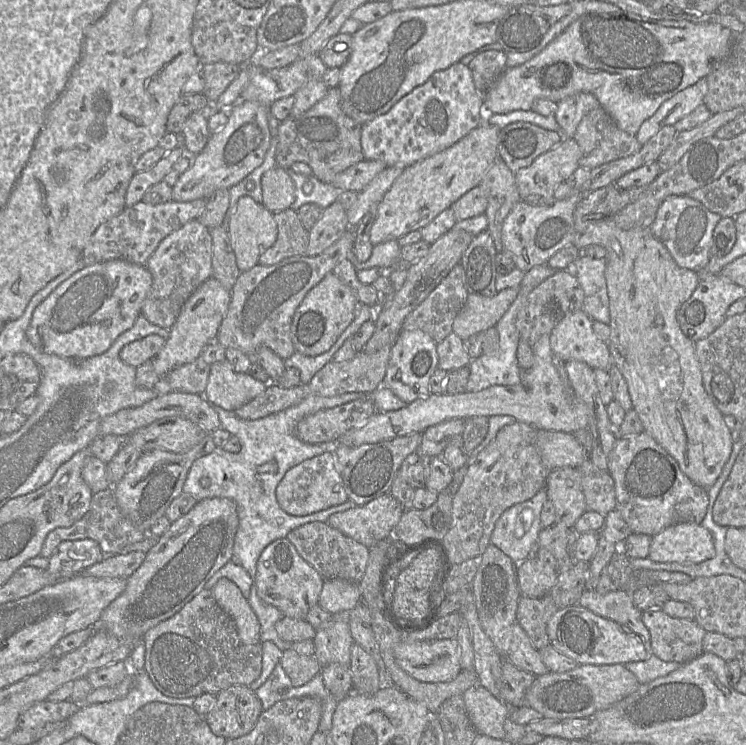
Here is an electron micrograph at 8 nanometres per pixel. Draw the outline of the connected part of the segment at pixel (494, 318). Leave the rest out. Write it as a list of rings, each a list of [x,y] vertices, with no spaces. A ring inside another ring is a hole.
[[[519,287],[499,291],[494,297],[468,294],[467,301],[453,322],[452,332],[462,340],[496,326],[517,297]]]

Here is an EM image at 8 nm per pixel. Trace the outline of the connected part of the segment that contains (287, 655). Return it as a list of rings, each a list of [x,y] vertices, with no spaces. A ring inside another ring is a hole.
[[[293,648],[284,650],[279,662],[294,686],[309,682],[322,669],[314,655],[300,655]]]

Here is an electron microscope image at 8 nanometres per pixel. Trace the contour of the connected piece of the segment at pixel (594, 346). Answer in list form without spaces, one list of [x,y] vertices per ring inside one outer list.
[[[581,309],[567,314],[550,333],[551,350],[554,356],[562,361],[577,360],[586,363],[593,369],[609,372],[613,363],[607,343],[599,339],[593,329],[593,320]]]

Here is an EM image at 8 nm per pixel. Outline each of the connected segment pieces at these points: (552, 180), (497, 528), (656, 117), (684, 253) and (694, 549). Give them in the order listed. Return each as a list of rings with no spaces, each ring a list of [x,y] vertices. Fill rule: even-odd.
[[[565,138],[558,146],[537,157],[534,162],[520,169],[515,174],[521,200],[529,195],[541,195],[543,197],[554,197],[554,192],[559,184],[573,177],[579,166],[581,149],[575,138]]]
[[[545,486],[530,500],[505,510],[495,523],[490,543],[518,564],[533,555],[542,529],[540,514],[547,500]]]
[[[704,77],[664,101],[657,111],[641,124],[636,133],[637,141],[643,145],[662,127],[674,125],[687,116],[703,103],[707,89],[707,79]]]
[[[669,196],[657,210],[650,232],[667,248],[675,262],[692,271],[704,270],[710,260],[712,234],[722,217],[709,211],[702,203],[689,196]]]
[[[678,523],[652,537],[648,558],[659,563],[697,564],[714,556],[709,530],[701,524]]]

